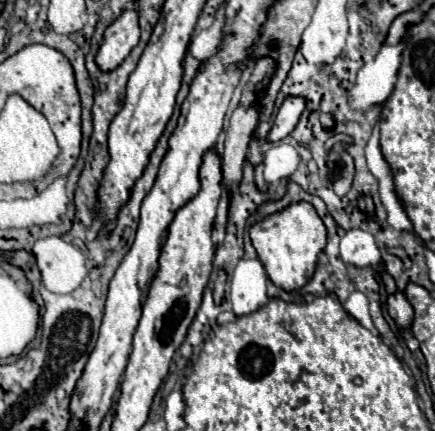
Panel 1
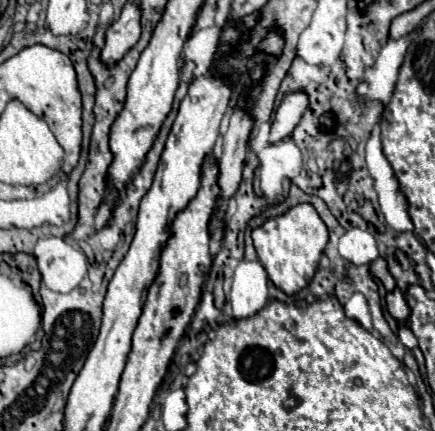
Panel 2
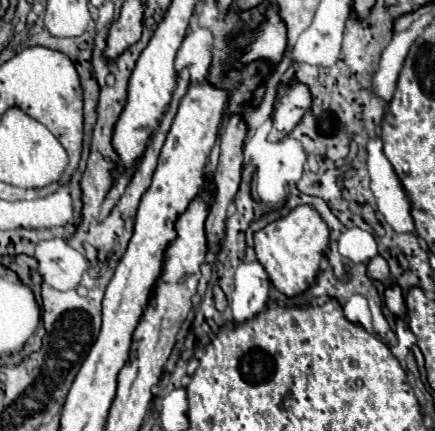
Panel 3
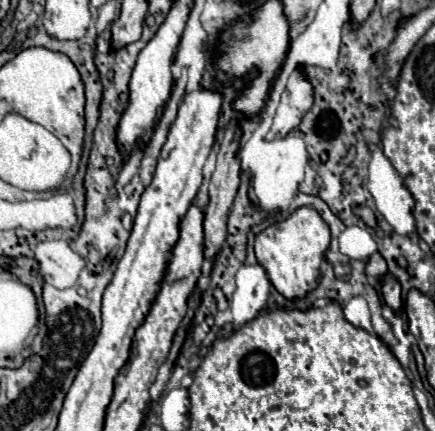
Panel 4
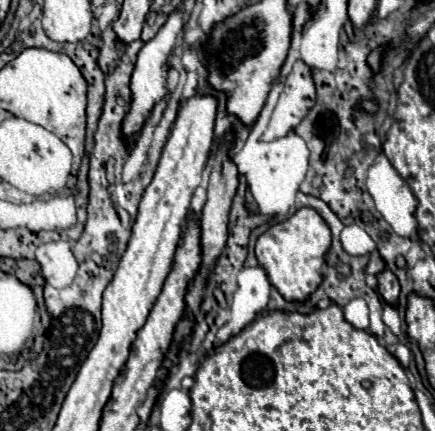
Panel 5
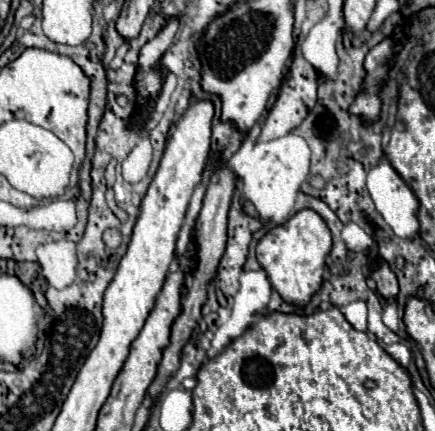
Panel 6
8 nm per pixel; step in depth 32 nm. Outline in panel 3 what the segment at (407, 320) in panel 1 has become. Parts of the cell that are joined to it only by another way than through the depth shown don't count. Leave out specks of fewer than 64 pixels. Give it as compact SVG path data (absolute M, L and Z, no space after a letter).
M392 284L392 288L386 288L384 300L386 300L388 310L390 310L396 318L404 318L404 316L406 316L406 304L404 304L402 290L400 290L398 284Z

